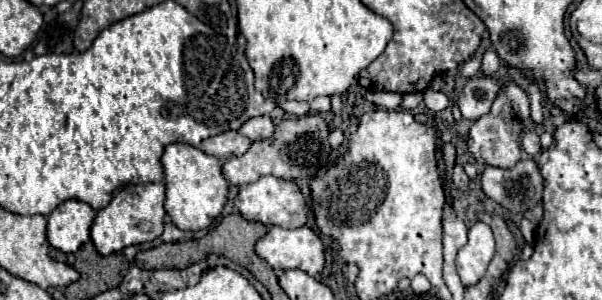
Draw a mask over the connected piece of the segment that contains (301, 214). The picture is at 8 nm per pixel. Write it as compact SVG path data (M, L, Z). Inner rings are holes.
M262 176L256 182L242 186L238 196L234 198L234 206L246 220L256 220L256 222L262 222L264 226L278 224L282 228L300 228L308 220L306 198L300 192L298 184L276 176Z

